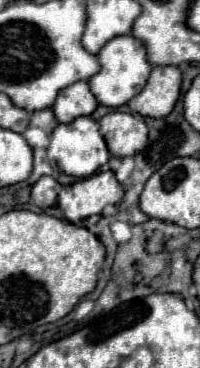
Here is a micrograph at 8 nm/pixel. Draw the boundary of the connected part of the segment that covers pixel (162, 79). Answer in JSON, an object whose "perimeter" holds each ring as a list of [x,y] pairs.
{"perimeter":[[[156,66],[148,78],[144,90],[134,96],[128,106],[134,114],[164,118],[174,110],[174,104],[180,96],[182,74],[178,66]]]}

